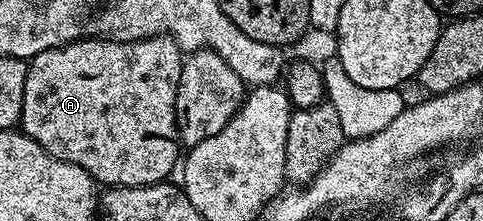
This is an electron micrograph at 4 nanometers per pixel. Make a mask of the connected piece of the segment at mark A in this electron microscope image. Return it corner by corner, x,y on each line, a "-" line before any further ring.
143,37
140,41
114,41
111,39
89,39
75,41
57,49
47,49
28,61
26,75
26,95
22,98
22,115
19,128
34,139
52,157
62,159
66,163
74,163
82,167
92,176
92,180
104,187
121,185
158,185
169,180
172,168
177,168
182,157
182,146
176,132
176,96
180,86
180,76
184,66
184,57
178,43
172,37

